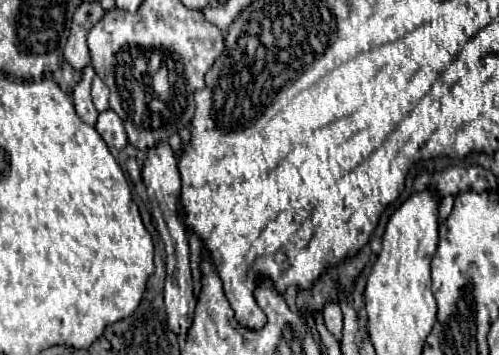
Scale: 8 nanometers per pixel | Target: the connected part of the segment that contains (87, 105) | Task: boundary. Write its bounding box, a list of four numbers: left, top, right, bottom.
[72,65,98,125]

